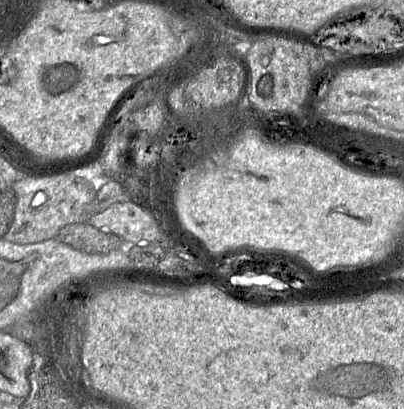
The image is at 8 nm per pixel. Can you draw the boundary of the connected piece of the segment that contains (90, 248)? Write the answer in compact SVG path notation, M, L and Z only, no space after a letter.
M87 222L64 226L55 239L88 254L107 254L114 249L125 248L117 235L104 233Z

